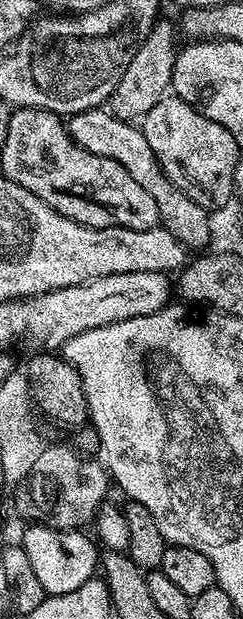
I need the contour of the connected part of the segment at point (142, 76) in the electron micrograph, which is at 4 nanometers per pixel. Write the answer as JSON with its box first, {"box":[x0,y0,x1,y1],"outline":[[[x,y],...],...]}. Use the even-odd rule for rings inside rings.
{"box":[109,18,177,122],"outline":[[[164,18],[156,19],[155,24],[149,30],[149,34],[135,49],[133,58],[129,62],[129,66],[125,66],[125,74],[121,74],[121,82],[117,82],[117,86],[113,90],[109,101],[109,111],[117,118],[129,120],[132,122],[142,121],[145,114],[149,114],[149,110],[153,110],[153,106],[157,106],[157,102],[161,97],[168,95],[171,87],[171,75],[173,74],[173,66],[177,55],[177,43],[175,44],[175,32],[177,36],[177,28],[170,24]]]}

